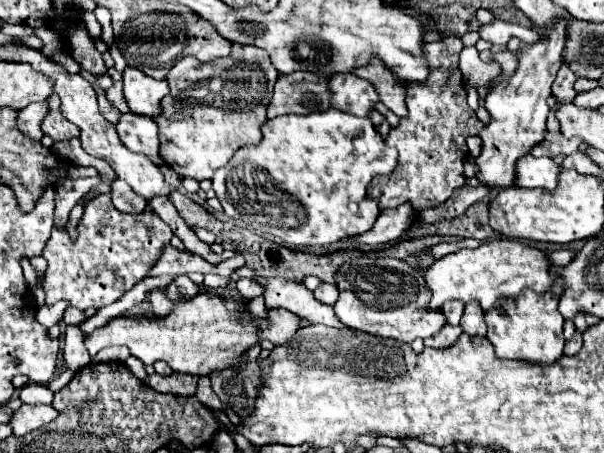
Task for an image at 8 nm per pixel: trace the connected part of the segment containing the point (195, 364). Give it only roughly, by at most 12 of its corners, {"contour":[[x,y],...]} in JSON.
{"contour":[[208,289],[164,319],[110,319],[94,357],[126,345],[144,365],[208,375],[262,341],[286,345],[302,319]]}

